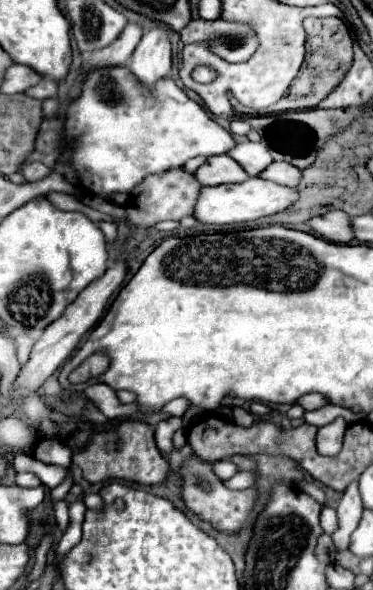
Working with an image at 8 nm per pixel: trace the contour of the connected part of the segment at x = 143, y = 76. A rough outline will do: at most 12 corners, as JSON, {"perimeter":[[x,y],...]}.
{"perimeter":[[144,31],[128,67],[152,87],[172,65],[168,31]]}

